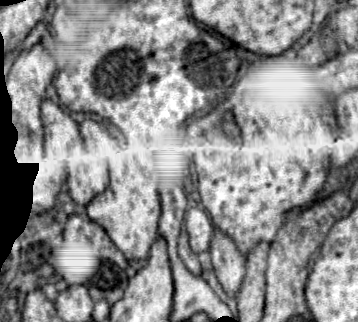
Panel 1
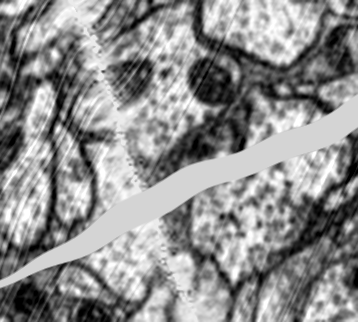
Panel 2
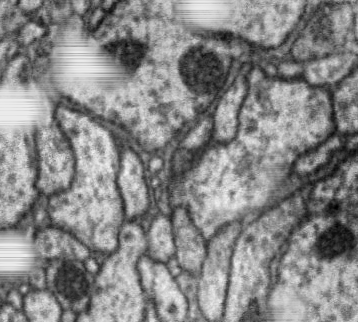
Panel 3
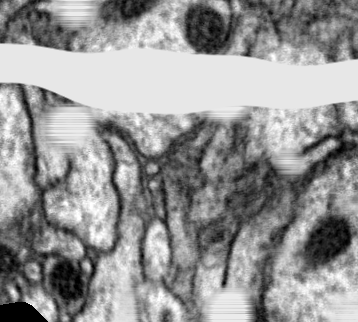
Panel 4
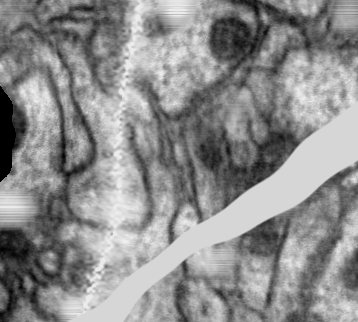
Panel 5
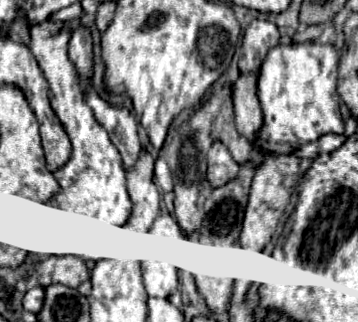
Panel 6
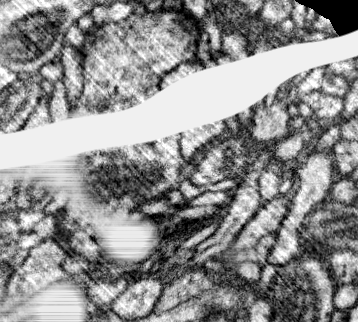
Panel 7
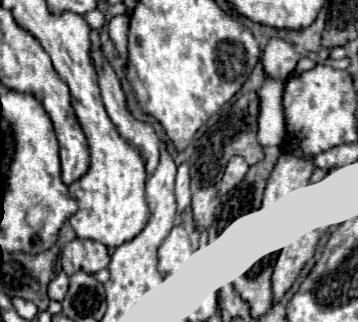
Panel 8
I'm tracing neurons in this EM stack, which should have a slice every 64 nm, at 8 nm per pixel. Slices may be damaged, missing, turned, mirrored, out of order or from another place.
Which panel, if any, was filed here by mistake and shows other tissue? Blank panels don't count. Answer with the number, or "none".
7

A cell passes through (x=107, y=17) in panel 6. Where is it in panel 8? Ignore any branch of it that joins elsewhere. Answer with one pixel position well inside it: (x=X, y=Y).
(x=119, y=26)

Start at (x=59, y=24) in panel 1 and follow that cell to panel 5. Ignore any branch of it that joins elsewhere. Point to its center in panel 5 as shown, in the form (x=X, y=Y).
(x=103, y=42)

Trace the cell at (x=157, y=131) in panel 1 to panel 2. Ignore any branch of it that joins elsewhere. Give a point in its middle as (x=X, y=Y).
(x=152, y=81)

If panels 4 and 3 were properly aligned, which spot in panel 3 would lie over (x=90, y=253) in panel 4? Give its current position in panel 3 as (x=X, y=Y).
(x=95, y=254)

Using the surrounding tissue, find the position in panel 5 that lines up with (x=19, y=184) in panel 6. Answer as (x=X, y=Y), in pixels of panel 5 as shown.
(x=31, y=185)

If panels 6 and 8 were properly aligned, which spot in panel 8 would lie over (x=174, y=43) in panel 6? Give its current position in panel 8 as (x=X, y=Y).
(x=189, y=65)

